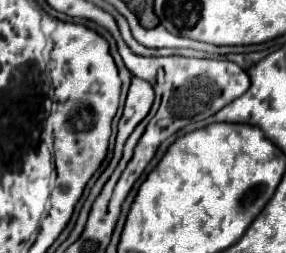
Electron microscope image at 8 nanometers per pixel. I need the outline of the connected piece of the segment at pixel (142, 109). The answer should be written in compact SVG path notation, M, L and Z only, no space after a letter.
M132 75L132 83L126 95L124 113L118 123L118 135L116 135L116 151L122 151L122 145L126 143L128 135L134 131L134 127L148 115L154 101L152 85L140 77Z

